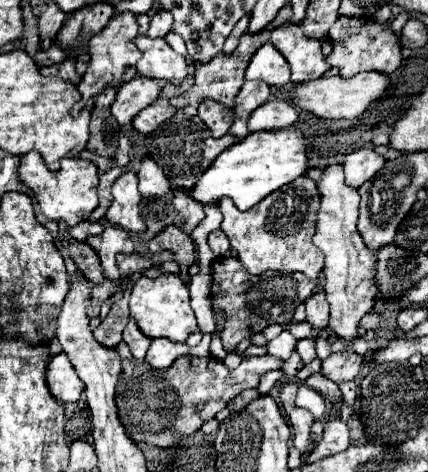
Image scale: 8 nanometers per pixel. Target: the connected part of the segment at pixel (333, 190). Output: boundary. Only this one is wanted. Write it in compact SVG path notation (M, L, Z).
M328 166L318 182L322 204L318 212L318 224L314 234L314 244L324 252L324 292L330 304L330 328L338 338L352 342L358 338L360 320L364 314L372 312L374 298L378 294L376 286L376 252L366 248L360 232L356 230L358 220L358 202L360 194L356 188L344 184L342 166Z

